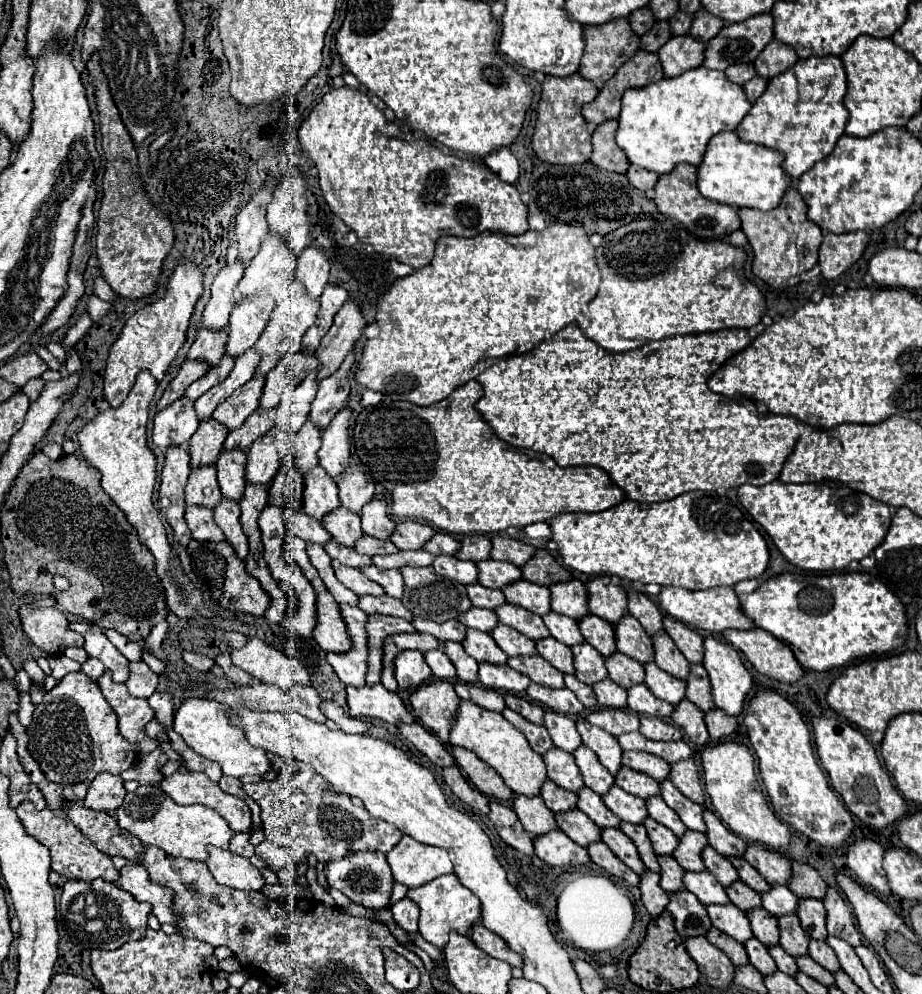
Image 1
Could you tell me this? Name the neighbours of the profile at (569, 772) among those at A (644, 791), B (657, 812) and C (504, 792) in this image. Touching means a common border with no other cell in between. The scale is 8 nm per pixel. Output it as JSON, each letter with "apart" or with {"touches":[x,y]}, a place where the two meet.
{"A":"apart","B":"apart","C":"apart"}

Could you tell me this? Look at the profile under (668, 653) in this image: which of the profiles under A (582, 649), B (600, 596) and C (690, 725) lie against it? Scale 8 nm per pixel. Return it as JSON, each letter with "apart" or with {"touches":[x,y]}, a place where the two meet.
{"A":"apart","B":"apart","C":"apart"}

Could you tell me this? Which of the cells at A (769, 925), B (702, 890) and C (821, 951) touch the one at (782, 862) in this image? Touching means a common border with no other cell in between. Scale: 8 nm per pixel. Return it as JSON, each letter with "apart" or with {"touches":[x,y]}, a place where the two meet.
{"A":"apart","B":"apart","C":"apart"}

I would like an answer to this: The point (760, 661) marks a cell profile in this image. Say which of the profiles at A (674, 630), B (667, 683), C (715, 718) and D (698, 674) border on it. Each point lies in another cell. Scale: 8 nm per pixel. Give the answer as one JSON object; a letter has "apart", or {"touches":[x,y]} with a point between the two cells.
{"A":"apart","B":"apart","C":"apart","D":"apart"}

